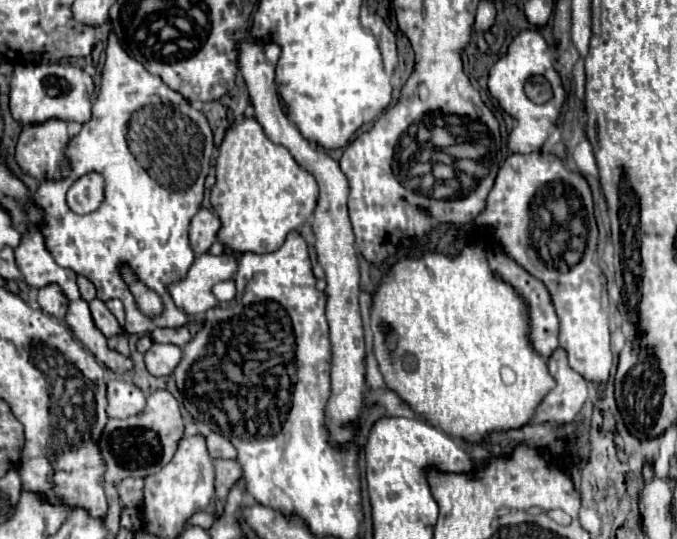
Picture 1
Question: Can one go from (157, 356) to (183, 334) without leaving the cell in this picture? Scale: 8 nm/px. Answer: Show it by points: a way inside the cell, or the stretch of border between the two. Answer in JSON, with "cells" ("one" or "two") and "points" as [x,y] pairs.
{"cells":"two","points":[[153,343],[174,344],[178,345],[178,347],[183,348]]}

